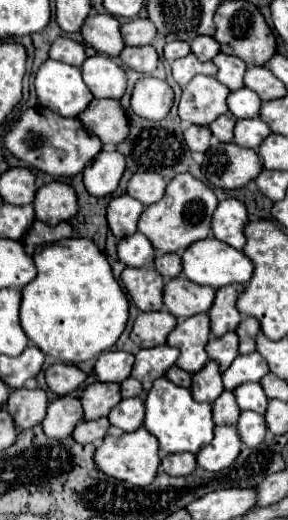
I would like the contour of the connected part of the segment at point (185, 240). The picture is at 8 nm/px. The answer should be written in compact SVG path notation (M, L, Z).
M177 174L165 190L165 196L147 206L139 218L139 232L149 238L157 254L183 252L189 244L211 236L211 214L217 208L213 190L191 174Z

